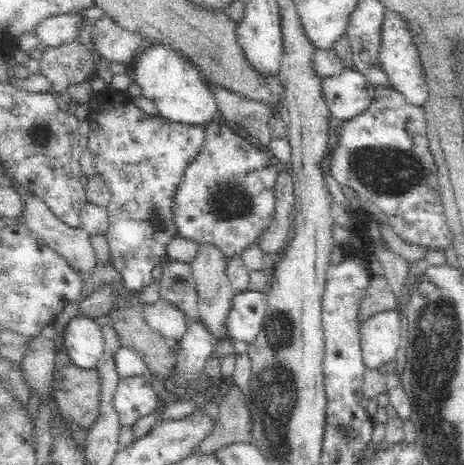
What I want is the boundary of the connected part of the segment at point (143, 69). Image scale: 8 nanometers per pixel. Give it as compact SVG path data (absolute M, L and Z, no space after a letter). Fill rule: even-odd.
M148 42L142 56L132 66L136 75L134 82L142 89L142 96L154 102L161 117L192 126L203 126L219 118L219 108L211 94L210 84L180 53L160 43Z

